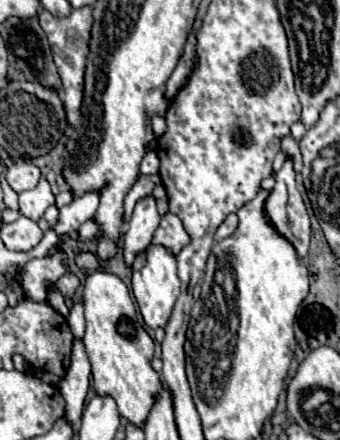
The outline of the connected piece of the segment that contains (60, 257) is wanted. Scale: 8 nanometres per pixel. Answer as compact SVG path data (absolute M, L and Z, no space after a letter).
M57 248L55 254L31 260L25 264L21 278L23 278L23 292L27 298L33 298L33 302L45 302L47 300L47 284L55 282L67 272L67 254Z

